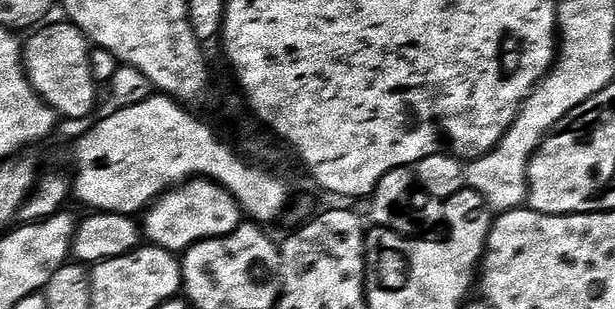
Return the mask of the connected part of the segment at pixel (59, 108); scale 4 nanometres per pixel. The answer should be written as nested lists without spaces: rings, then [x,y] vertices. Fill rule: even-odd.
[[[49,22],[33,30],[29,34],[33,35],[29,37],[28,43],[26,39],[23,44],[22,62],[32,88],[57,116],[84,119],[96,107],[98,89],[98,82],[91,75],[90,44],[72,22],[63,22]]]

